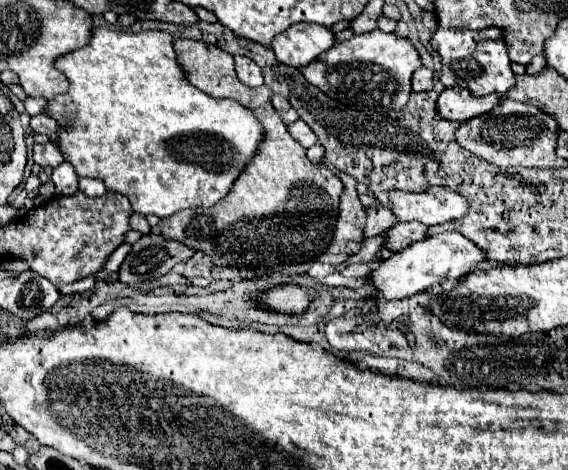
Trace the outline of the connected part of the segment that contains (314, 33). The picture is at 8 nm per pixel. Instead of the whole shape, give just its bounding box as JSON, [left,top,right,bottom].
[271,23,335,67]

